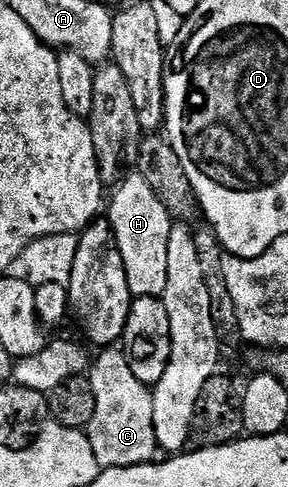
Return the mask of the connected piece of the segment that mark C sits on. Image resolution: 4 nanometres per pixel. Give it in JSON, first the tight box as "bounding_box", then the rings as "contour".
{"bounding_box":[84,347,159,469],"contour":[[[106,347],[102,353],[93,358],[88,370],[88,376],[92,383],[92,395],[96,395],[96,411],[92,415],[90,424],[85,426],[84,432],[90,438],[92,451],[96,455],[99,466],[102,469],[121,469],[124,465],[144,465],[155,460],[154,452],[159,452],[156,439],[156,427],[152,423],[152,407],[154,406],[154,394],[151,386],[140,383],[136,375],[132,375],[130,360],[125,352],[118,347]]]}

